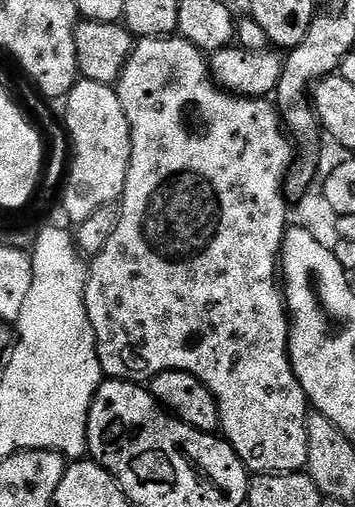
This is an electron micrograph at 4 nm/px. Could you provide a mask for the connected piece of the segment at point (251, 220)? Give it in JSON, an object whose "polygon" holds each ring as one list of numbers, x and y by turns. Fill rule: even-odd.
{"polygon":[[180,35,171,37,142,37,134,44,133,53,127,59,125,69,121,73,121,78,115,83,117,94,119,95,119,103,123,103,123,115,127,115,127,123,131,131,131,163,127,171,127,183,125,190,121,192,121,218,119,219,119,227,115,227,115,235,111,235,111,240,107,242,107,247,103,247,103,251,98,257,92,258,91,264,88,266,89,278,85,284,85,302,87,303,87,315,91,319,91,327,95,331,95,339,97,340,97,354,99,355,99,363,101,364,101,372,106,378,114,381,135,381,138,383,148,383,152,381,155,375,166,373,167,371,183,371,195,375,195,379,199,379,209,388,211,395,217,404,217,410,221,416,220,432,226,441,233,446,233,450,239,455,239,459,244,463,245,468,250,474,259,473,300,473,307,466,307,423,309,422,309,414,311,406,305,397,303,387,299,383,299,379,293,370,293,364,289,358,289,310,285,304,285,295,282,286,279,284,279,258,281,256,281,245,285,242,285,231,290,224,290,206,285,200,285,179,289,175,290,169,293,168,295,160,295,149,291,144,290,138,287,136,286,130,283,128,283,122,279,116,279,110,272,100,258,99,255,97,234,97,232,93,226,93,220,88,216,81,213,80,209,71,209,62,206,54,200,49,196,49,191,43,187,43]]}

